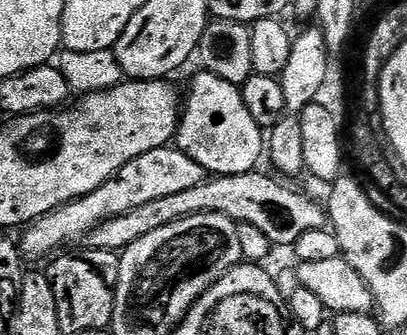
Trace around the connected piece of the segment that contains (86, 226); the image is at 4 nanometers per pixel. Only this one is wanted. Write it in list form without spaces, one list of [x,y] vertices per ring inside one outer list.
[[[165,146],[158,150],[150,150],[126,162],[126,166],[122,166],[107,182],[98,186],[98,190],[33,220],[23,229],[24,237],[19,237],[20,251],[29,261],[40,260],[48,255],[51,257],[67,249],[64,248],[67,244],[76,244],[79,240],[81,243],[102,222],[118,218],[130,210],[138,210],[138,206],[146,206],[146,202],[154,202],[157,198],[170,198],[170,194],[182,194],[182,190],[191,190],[205,178],[204,167],[180,151],[179,147]]]

